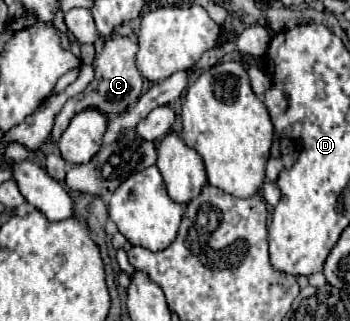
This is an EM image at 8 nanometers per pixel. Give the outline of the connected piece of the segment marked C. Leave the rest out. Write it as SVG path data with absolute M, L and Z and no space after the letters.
M117 35L117 37L111 37L109 41L105 41L103 51L95 57L95 77L93 77L93 81L89 83L89 87L87 87L83 93L71 97L71 99L63 105L63 109L57 113L55 123L53 123L53 131L51 131L51 141L53 141L53 145L57 145L59 137L61 137L63 131L67 129L69 121L71 121L73 115L79 113L81 109L97 107L99 111L103 111L103 113L107 113L109 117L113 117L113 115L119 115L119 113L127 111L127 107L133 105L133 103L139 99L141 89L143 89L143 77L141 77L141 73L139 73L137 67L135 67L135 57L137 57L137 41L135 41L135 39Z

